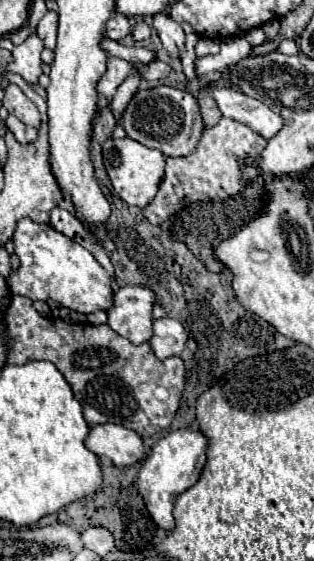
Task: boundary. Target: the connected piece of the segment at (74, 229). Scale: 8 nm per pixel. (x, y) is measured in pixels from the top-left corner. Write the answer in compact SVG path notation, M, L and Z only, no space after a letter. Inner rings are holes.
M54 207L54 209L50 211L50 225L52 225L56 231L64 233L66 237L70 237L72 241L80 243L84 249L92 251L92 255L98 259L98 263L110 273L110 277L114 277L114 267L112 267L110 259L108 259L106 251L100 247L100 243L96 241L96 237L76 219L74 213L70 213L70 211L66 211L66 209L60 209L60 207Z

